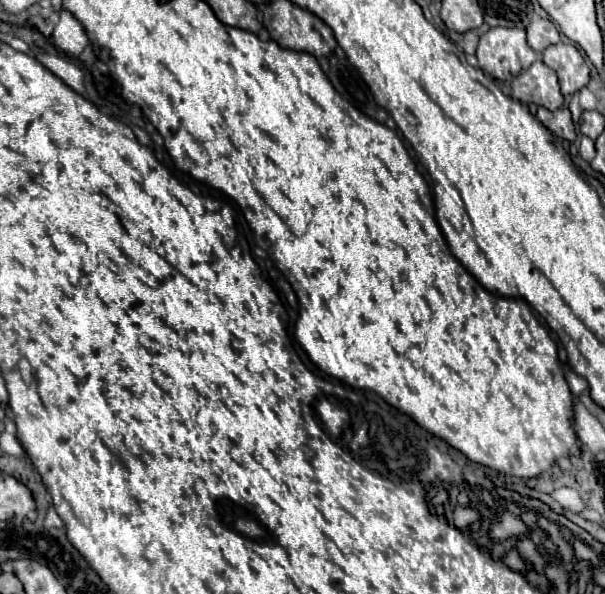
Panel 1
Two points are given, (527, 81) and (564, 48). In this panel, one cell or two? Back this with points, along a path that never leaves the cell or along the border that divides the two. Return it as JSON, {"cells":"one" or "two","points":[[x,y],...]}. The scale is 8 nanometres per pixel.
{"cells":"two","points":[[540,58],[547,67],[555,70],[561,93],[566,100]]}

